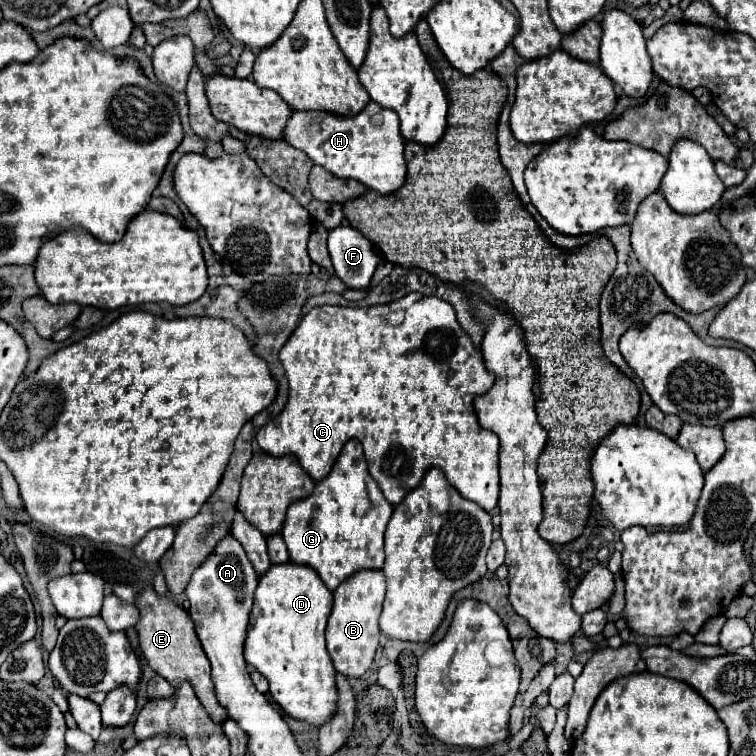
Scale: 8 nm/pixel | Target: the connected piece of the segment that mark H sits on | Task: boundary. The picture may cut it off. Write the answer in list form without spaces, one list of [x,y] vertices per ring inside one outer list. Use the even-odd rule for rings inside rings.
[[[369,102],[369,106],[355,118],[337,118],[335,114],[329,114],[329,112],[293,112],[285,128],[285,140],[291,142],[297,150],[305,152],[317,166],[323,166],[327,172],[339,178],[353,178],[379,194],[393,194],[405,182],[405,174],[407,174],[407,164],[403,154],[405,140],[399,134],[399,118],[393,110],[381,108],[375,102]],[[373,114],[379,114],[381,122],[377,124],[371,122]]]

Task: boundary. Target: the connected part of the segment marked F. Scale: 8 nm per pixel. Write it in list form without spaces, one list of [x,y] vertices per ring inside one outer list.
[[[337,226],[327,238],[329,256],[337,276],[353,290],[365,288],[383,258],[359,230],[351,226]]]

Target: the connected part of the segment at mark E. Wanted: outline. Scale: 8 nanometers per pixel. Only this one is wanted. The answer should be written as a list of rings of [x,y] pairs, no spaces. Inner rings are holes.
[[[145,586],[137,594],[135,606],[139,610],[139,620],[137,620],[137,628],[135,630],[137,630],[137,636],[139,636],[141,652],[145,654],[149,666],[157,674],[165,676],[173,688],[179,686],[181,682],[189,680],[193,684],[193,688],[197,692],[197,698],[201,700],[203,708],[211,714],[213,722],[215,724],[223,724],[227,720],[227,710],[221,708],[221,704],[215,698],[209,658],[205,658],[205,652],[201,650],[201,642],[197,638],[193,620],[189,618],[185,608],[181,608],[173,598],[157,596],[153,586]]]

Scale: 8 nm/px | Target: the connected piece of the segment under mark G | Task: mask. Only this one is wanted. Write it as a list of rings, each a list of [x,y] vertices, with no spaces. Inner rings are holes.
[[[349,440],[343,446],[331,474],[315,484],[313,494],[305,500],[293,502],[293,506],[287,512],[287,520],[285,520],[281,536],[287,544],[289,560],[293,564],[303,564],[303,566],[309,564],[309,568],[313,568],[321,576],[325,586],[329,590],[335,590],[343,580],[347,580],[349,576],[353,576],[355,572],[359,572],[363,568],[367,568],[367,570],[383,568],[383,564],[385,564],[383,534],[385,534],[391,514],[393,514],[393,506],[385,500],[377,482],[369,476],[361,444],[357,440]]]

